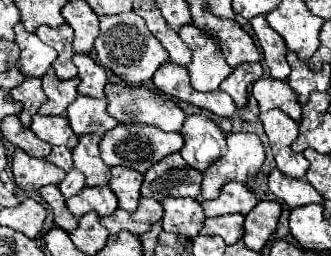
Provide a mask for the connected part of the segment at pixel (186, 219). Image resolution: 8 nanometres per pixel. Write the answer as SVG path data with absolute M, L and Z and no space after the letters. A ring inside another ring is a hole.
M165 198L163 202L163 230L185 238L195 238L205 222L201 204L195 198Z

